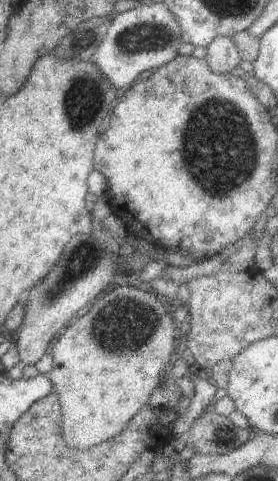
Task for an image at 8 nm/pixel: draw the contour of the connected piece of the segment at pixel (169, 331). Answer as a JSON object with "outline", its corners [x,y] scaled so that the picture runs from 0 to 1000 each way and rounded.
{"outline":[[[410,590],[396,597],[403,605],[381,607],[381,622],[367,622],[363,615],[338,638],[288,663],[273,663],[259,676],[241,676],[241,680],[216,692],[216,696],[191,711],[176,732],[191,740],[191,763],[187,771],[173,775],[176,788],[191,796],[191,815],[209,821],[219,838],[219,871],[223,871],[223,892],[230,892],[230,913],[245,925],[273,929],[273,933],[317,933],[331,925],[353,925],[367,917],[381,917],[388,909],[410,909],[417,900],[432,900],[432,892],[446,892],[446,884],[460,884],[460,875],[514,848],[518,842],[532,840],[532,827],[554,807],[568,802],[576,794],[576,780],[590,771],[590,763],[612,751],[612,738],[626,732],[626,713],[640,711],[640,684],[633,682],[637,672],[622,663],[619,655],[619,634],[565,611],[543,611],[518,603],[486,599],[482,595],[446,597]]]}

